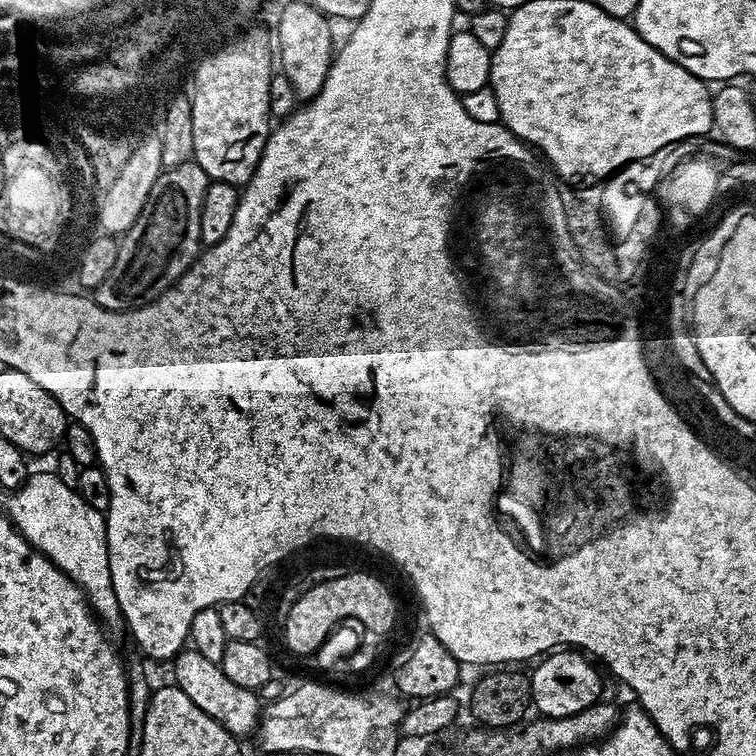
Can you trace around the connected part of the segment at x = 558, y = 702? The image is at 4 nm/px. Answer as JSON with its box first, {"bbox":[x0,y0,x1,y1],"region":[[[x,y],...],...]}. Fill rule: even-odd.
{"bbox":[530,650,604,720],"region":[[[553,650],[547,653],[536,666],[537,668],[531,669],[530,672],[532,708],[540,711],[537,713],[541,717],[550,720],[566,718],[570,714],[578,714],[590,706],[601,703],[603,696],[600,695],[604,692],[604,680],[600,677],[601,669],[583,651]]]}

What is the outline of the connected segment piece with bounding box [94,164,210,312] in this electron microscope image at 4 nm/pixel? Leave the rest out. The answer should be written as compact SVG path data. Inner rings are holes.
M196 164L192 168L180 167L180 172L164 168L161 175L164 180L159 177L157 179L160 184L154 182L154 190L150 190L150 198L146 206L142 206L142 214L138 214L134 226L130 226L130 230L119 237L116 246L118 258L114 258L116 271L110 270L112 280L103 280L94 289L96 303L111 312L128 312L132 308L141 308L144 304L141 300L120 300L116 292L124 292L124 296L136 296L136 292L140 292L140 296L147 296L149 300L161 296L167 288L180 281L182 274L186 274L186 270L202 251L198 214L202 214L202 198L210 183L208 175ZM185 172L192 172L194 179L184 180ZM168 188L184 188L184 192L168 192ZM176 196L180 196L180 200L176 200ZM140 244L160 244L160 248L164 248L164 252L160 252L160 264L156 264L160 272L152 272L152 276L148 276L148 280L140 280L140 284L132 284L132 280L128 280L128 284L120 288L124 272L132 268L132 256L140 256Z

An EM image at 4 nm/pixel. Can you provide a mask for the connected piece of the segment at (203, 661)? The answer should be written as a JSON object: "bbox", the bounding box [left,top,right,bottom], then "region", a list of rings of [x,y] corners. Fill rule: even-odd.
{"bbox":[170,646,262,738],"region":[[[188,646],[184,651],[177,654],[176,659],[171,661],[170,668],[176,675],[174,680],[175,687],[182,690],[182,694],[186,694],[186,698],[190,698],[190,702],[194,702],[194,706],[198,706],[198,710],[202,710],[206,714],[210,714],[210,718],[214,718],[231,734],[237,738],[245,738],[257,731],[260,714],[262,711],[262,700],[259,700],[257,693],[253,689],[246,686],[238,686],[235,682],[230,682],[230,678],[226,678],[226,674],[220,669],[219,664],[209,662],[207,658],[202,658],[202,654],[198,654],[195,648]]]}

